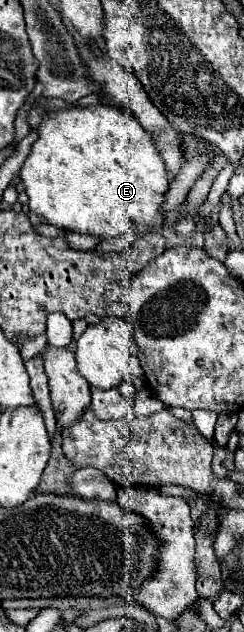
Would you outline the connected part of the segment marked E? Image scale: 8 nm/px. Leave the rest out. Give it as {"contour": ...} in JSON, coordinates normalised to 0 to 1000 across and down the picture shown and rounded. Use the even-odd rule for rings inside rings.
{"contour":[[[451,165],[197,174],[139,209],[156,218],[82,266],[90,291],[123,310],[115,326],[139,339],[180,342],[230,361],[385,370],[418,380],[500,373],[525,364],[598,370],[623,358],[664,358],[656,326],[689,301],[689,275],[631,222],[549,187],[549,177]]]}

